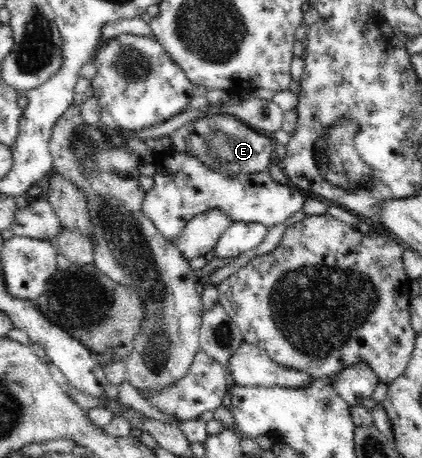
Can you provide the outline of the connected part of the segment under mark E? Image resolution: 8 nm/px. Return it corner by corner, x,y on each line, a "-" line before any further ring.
228,114
208,115
196,118
176,129
171,139
172,151
198,154
206,164
222,168
228,172
255,174
269,169
272,161
278,160
270,138
240,122
236,116

